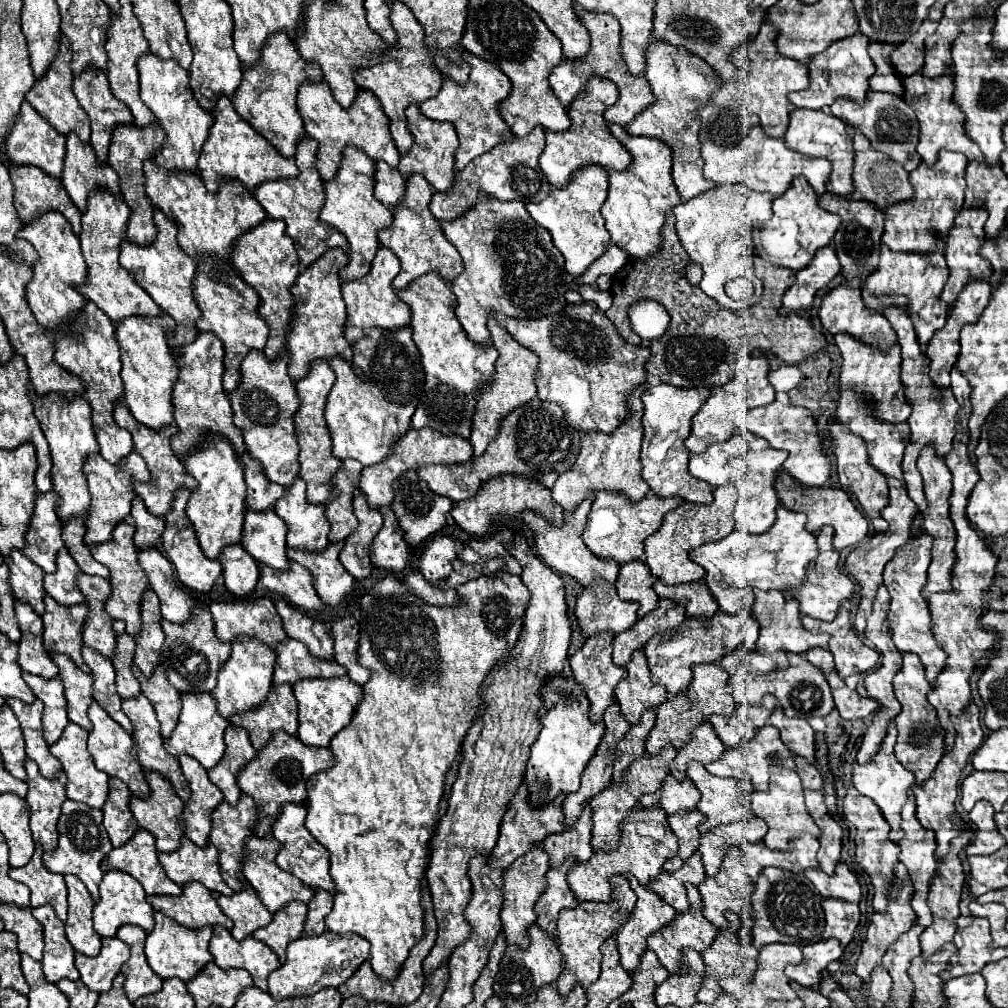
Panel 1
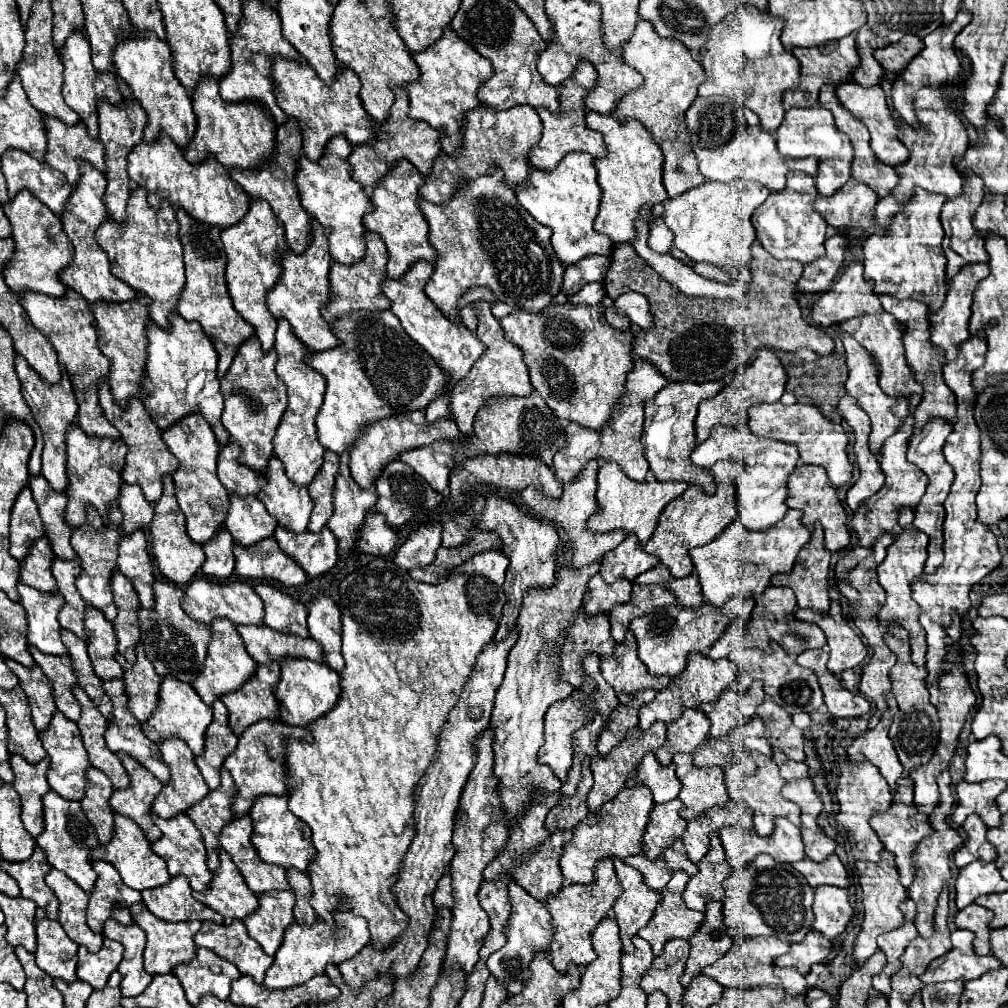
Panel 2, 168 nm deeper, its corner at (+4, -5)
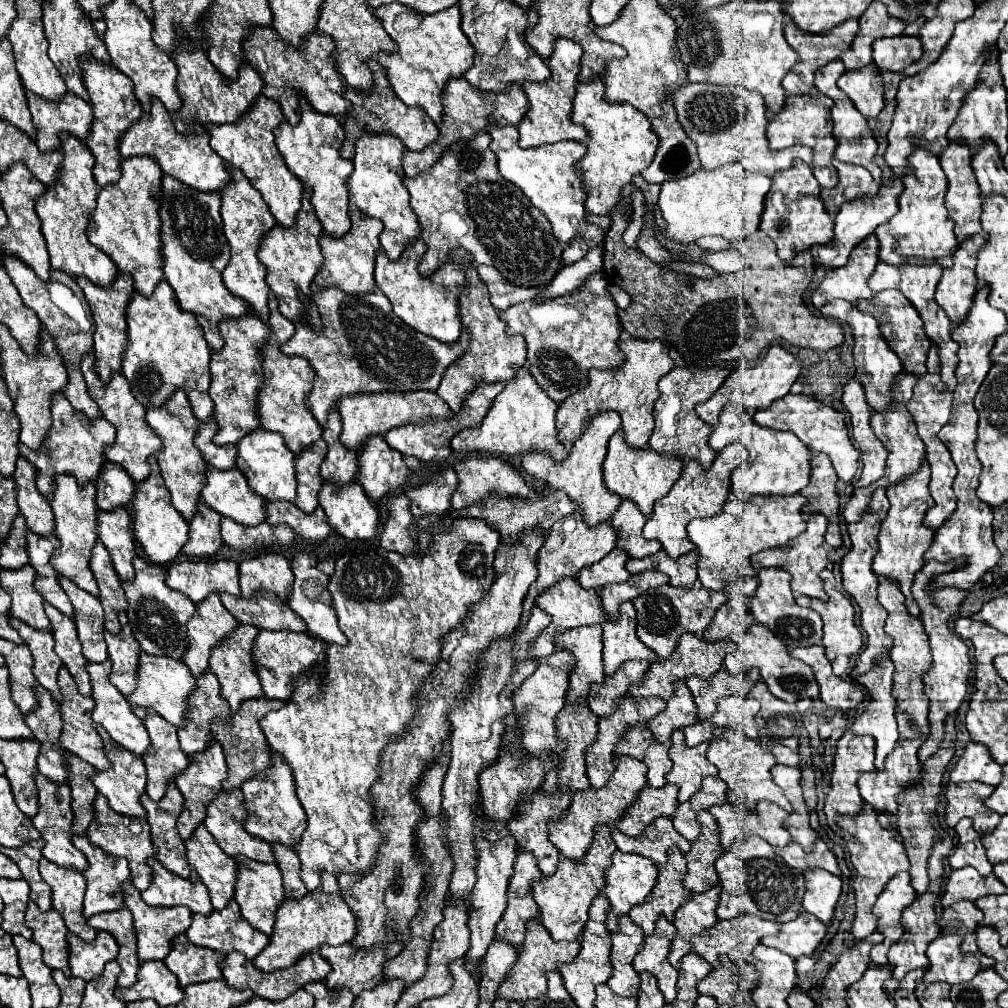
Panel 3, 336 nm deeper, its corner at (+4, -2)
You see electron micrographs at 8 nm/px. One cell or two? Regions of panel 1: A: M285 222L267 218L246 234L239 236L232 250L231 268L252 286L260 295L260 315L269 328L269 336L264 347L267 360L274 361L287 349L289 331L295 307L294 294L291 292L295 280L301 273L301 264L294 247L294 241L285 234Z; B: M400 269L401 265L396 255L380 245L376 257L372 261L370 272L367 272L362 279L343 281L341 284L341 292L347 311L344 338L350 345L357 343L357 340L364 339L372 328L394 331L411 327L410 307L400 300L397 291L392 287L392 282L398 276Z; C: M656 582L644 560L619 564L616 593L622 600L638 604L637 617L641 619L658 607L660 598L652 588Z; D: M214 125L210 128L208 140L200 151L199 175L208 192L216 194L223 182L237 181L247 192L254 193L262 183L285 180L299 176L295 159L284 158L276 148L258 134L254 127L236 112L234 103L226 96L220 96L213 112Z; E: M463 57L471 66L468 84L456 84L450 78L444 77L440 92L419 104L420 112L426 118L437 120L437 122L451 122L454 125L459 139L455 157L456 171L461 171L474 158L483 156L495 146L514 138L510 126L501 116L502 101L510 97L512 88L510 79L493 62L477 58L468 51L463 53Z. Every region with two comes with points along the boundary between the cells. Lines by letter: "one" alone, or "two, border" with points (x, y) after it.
A: one
B: one
C: one
D: one
E: one

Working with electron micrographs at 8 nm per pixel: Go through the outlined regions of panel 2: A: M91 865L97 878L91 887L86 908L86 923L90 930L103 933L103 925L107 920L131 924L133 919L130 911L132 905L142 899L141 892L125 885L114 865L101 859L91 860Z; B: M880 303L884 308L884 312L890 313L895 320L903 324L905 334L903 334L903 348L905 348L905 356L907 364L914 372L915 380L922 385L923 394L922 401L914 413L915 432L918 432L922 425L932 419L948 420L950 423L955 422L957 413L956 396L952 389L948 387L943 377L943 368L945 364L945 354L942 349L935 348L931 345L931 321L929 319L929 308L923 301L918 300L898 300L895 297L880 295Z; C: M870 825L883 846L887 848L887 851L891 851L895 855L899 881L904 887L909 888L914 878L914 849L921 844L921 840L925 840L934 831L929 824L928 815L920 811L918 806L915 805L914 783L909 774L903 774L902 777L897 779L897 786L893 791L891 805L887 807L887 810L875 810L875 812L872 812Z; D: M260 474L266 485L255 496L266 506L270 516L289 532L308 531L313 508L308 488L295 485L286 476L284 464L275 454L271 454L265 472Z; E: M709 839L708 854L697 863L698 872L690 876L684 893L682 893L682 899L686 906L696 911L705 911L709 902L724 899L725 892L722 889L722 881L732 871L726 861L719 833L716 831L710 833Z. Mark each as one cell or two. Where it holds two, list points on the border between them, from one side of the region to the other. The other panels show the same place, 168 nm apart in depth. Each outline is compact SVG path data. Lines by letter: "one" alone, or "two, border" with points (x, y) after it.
A: one
B: one
C: one
D: one
E: one

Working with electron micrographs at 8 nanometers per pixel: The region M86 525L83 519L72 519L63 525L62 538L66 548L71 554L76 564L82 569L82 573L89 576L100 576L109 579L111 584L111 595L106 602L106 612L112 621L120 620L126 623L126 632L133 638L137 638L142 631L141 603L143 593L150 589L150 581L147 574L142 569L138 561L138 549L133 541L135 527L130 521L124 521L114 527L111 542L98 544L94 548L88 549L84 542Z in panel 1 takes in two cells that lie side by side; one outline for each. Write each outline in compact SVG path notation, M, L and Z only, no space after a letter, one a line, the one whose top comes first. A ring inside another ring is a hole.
M72 519L63 525L62 538L66 544L66 548L71 554L76 564L82 569L82 573L89 576L100 576L104 579L110 579L110 571L106 566L100 564L94 556L91 549L88 549L84 542L86 534L86 525L83 519Z
M124 521L114 527L111 542L98 544L91 548L92 556L108 568L110 571L109 582L111 584L111 595L106 602L106 612L112 621L120 620L126 623L126 632L133 638L137 638L142 631L141 603L143 593L150 589L150 581L138 561L138 549L133 541L135 527L130 521Z

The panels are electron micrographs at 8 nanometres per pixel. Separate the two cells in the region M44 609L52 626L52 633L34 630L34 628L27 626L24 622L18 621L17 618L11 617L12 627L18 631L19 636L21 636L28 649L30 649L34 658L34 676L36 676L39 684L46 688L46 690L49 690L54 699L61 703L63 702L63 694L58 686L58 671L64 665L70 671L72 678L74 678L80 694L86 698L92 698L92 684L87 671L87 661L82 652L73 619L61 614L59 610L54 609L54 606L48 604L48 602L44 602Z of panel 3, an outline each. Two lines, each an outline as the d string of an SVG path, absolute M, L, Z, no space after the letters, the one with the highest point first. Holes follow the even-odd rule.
M44 602L44 609L52 626L52 635L55 640L54 651L70 671L80 694L86 698L92 698L92 684L87 671L87 661L82 652L73 619L61 614L48 602Z
M11 617L11 625L30 649L35 662L34 676L39 684L49 690L55 700L63 702L63 694L58 686L58 671L62 668L63 662L54 651L55 640L52 633L34 630L14 617Z

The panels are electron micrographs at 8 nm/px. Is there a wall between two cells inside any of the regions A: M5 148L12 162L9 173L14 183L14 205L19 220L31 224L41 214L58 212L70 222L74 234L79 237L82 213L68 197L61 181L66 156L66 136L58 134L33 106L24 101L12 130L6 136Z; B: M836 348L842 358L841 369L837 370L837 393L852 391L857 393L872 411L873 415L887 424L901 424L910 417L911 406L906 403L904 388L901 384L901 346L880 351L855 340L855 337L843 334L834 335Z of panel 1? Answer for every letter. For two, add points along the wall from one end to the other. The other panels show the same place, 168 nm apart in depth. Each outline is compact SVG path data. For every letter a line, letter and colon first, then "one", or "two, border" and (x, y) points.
A: two, border (12, 165), (34, 165), (60, 180)
B: one

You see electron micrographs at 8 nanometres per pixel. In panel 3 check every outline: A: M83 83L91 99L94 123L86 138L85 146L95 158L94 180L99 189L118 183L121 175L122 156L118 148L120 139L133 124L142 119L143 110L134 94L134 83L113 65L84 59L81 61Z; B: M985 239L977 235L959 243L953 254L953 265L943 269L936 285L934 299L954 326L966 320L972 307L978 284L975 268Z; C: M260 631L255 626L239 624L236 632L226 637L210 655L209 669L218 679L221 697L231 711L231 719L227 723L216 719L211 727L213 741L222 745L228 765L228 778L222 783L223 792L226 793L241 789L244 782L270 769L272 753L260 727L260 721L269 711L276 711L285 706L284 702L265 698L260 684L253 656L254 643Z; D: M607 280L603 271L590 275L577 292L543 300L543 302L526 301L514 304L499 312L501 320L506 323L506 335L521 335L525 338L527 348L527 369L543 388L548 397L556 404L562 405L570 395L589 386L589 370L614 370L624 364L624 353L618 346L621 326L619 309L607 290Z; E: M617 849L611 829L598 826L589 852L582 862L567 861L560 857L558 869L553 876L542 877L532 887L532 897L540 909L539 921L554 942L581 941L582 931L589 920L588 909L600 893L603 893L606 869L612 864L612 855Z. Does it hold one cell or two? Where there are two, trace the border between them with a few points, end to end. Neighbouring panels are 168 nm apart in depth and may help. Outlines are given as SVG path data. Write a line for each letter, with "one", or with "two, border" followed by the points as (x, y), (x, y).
A: one
B: one
C: two, border (264, 698), (258, 697), (247, 700), (241, 705), (239, 712), (231, 715)
D: one
E: one

